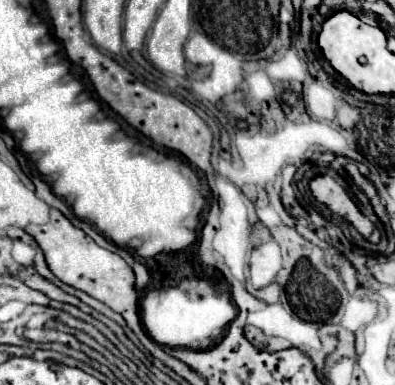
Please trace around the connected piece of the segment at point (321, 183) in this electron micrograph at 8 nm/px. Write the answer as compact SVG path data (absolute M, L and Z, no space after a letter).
M319 175L309 181L309 189L319 203L327 205L333 213L347 219L369 243L379 241L379 231L375 229L375 225L357 209L357 205L351 201L345 189L333 177Z

